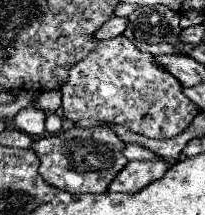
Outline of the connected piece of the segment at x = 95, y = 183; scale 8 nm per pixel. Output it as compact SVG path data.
M68 128L56 134L46 134L44 138L36 138L30 144L30 150L36 152L40 160L40 176L54 188L60 188L70 194L102 194L108 190L110 182L118 172L128 164L122 154L126 142L120 140L112 128Z

